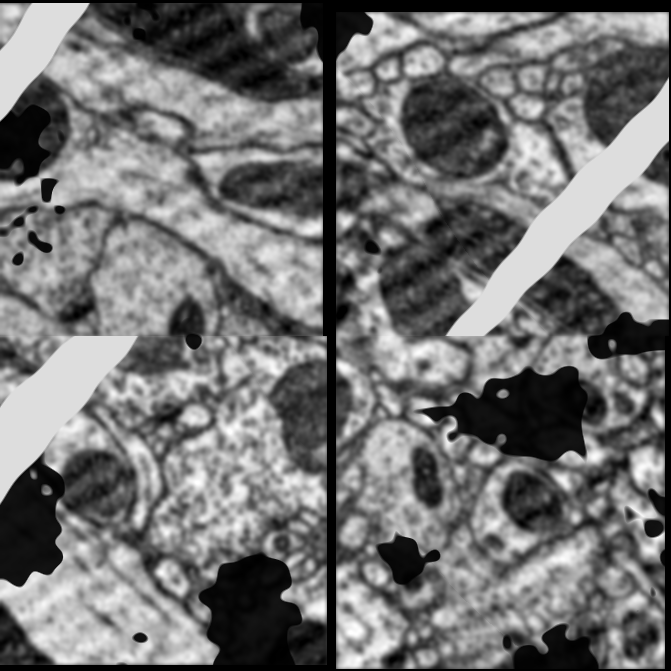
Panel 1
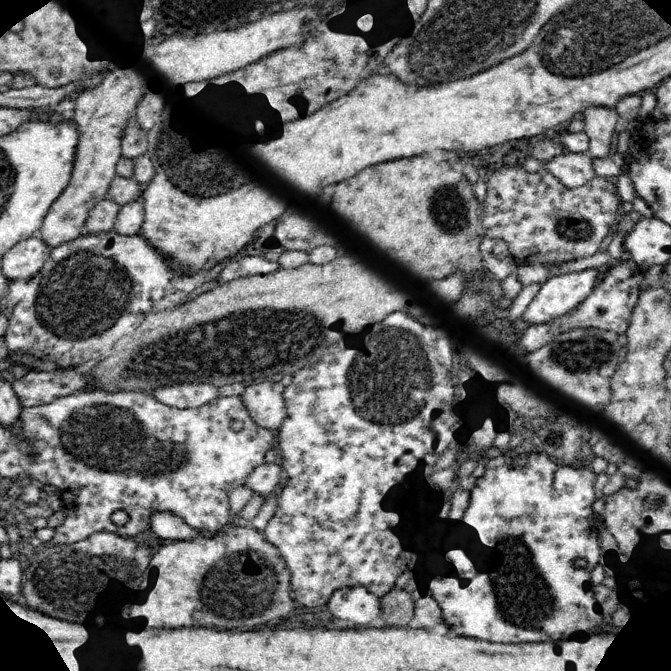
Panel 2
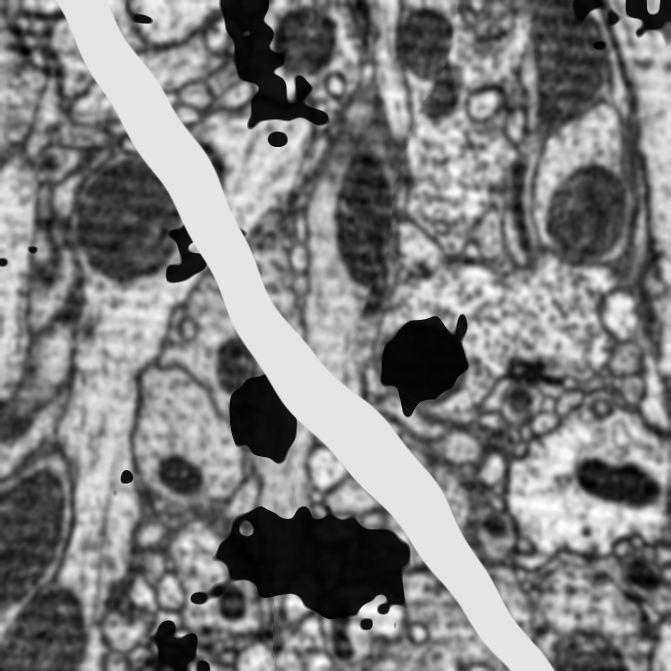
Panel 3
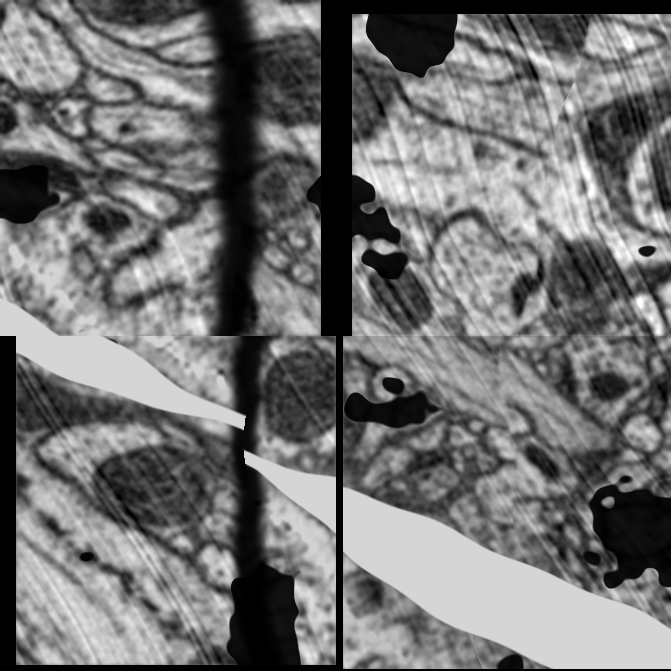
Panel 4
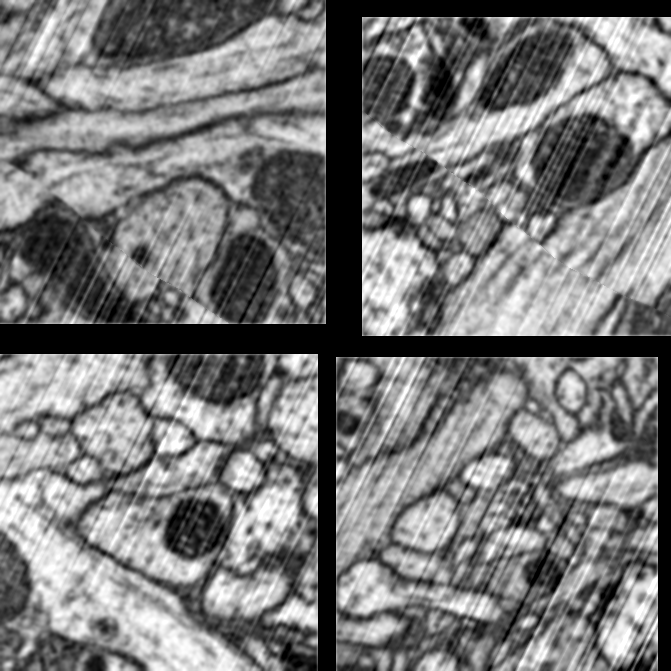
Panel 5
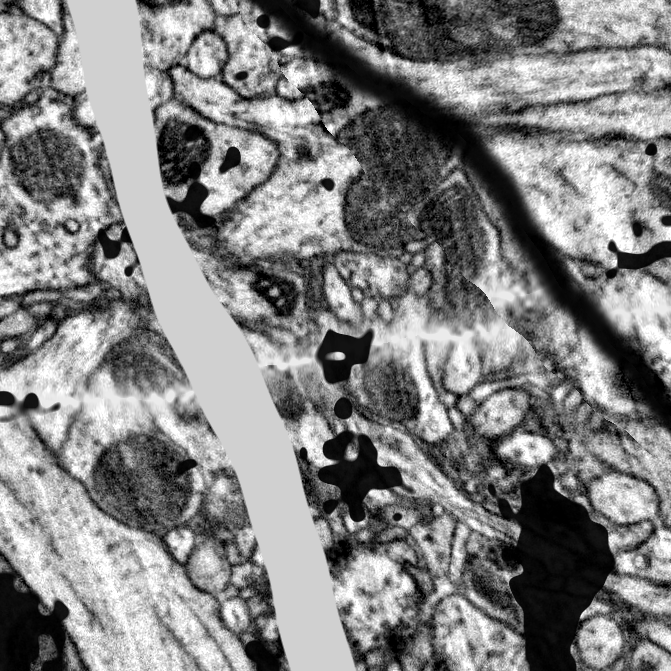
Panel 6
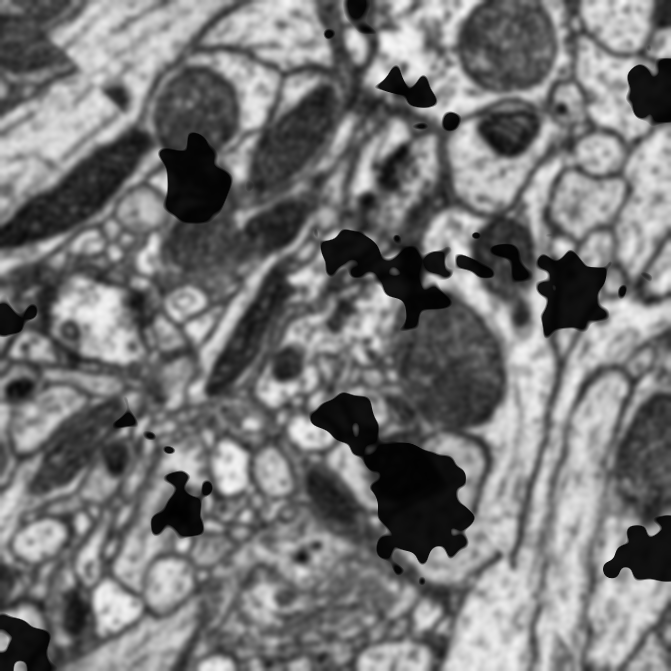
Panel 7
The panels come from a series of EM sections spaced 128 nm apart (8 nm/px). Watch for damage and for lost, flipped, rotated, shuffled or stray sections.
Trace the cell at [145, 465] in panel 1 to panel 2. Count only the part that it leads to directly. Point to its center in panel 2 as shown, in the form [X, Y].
[167, 525]

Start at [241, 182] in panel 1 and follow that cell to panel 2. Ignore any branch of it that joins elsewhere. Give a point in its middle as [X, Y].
[492, 9]

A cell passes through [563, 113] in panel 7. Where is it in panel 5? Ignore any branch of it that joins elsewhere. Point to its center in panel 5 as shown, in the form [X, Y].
[241, 472]

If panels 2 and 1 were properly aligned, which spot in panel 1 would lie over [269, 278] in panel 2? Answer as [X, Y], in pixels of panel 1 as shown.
[633, 267]

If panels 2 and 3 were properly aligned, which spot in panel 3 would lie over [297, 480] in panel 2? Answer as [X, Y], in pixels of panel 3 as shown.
[498, 270]

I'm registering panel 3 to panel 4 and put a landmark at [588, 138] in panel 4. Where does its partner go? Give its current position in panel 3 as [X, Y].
[56, 439]

